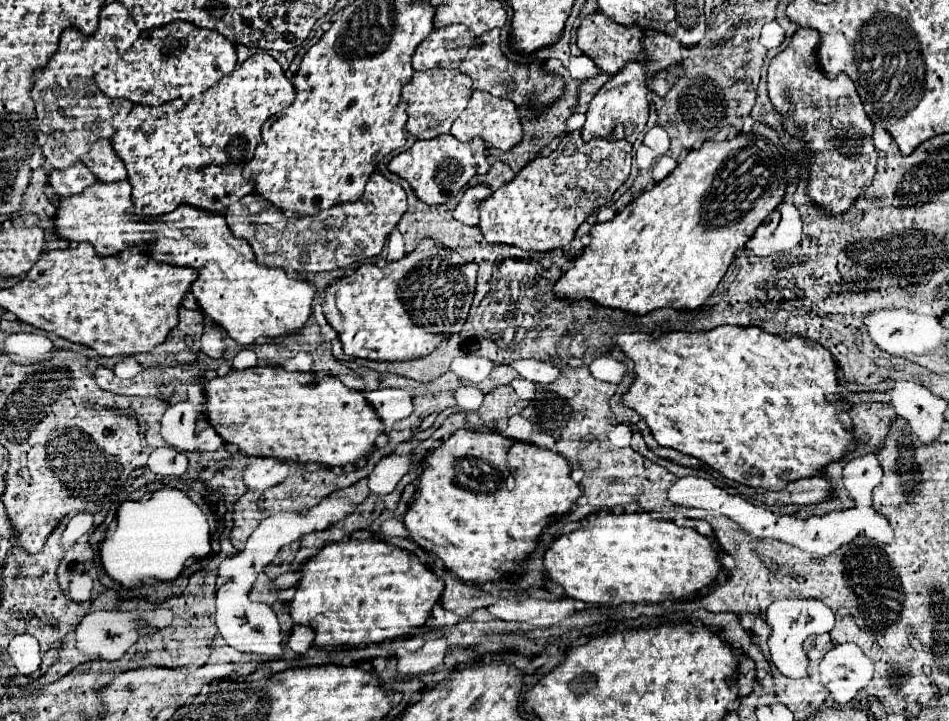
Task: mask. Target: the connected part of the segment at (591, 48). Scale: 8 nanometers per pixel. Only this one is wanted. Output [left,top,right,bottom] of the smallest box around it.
[577,12,643,74]

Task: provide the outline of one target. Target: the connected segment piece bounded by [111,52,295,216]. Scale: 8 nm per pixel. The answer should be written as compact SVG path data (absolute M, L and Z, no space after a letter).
M263 52L263 54L249 56L249 58L247 58L243 64L239 64L231 74L223 76L223 80L219 80L217 86L213 84L211 88L207 88L207 92L203 92L203 94L199 94L199 96L195 96L195 98L189 98L189 100L181 100L181 98L179 98L179 100L171 100L171 102L161 104L161 106L139 106L139 104L133 106L133 110L115 124L115 134L113 134L113 138L111 138L111 144L113 144L117 156L123 160L123 164L125 164L125 168L127 168L127 172L129 172L129 178L127 178L127 180L129 180L131 186L133 186L135 212L137 212L139 216L159 216L159 214L171 212L171 210L177 208L179 204L189 204L189 206L195 206L195 208L201 208L201 210L207 210L207 212L225 214L225 210L229 208L229 204L237 202L239 196L245 196L245 194L249 194L249 192L255 190L255 186L253 186L255 182L243 178L243 168L245 168L245 164L253 158L253 152L255 152L257 144L261 142L261 126L263 126L263 122L265 122L269 116L277 114L277 110L287 108L293 100L295 100L295 88L293 88L291 80L285 76L281 64L279 64L273 56L269 56L269 54Z

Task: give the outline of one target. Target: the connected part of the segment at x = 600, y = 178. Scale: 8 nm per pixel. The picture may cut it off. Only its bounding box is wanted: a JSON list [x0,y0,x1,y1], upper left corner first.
[479,130,631,252]

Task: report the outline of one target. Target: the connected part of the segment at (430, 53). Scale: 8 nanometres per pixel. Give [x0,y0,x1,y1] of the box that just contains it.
[413,24,475,68]

